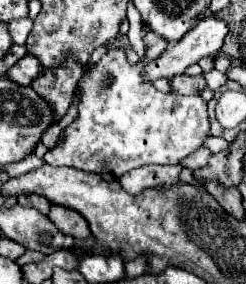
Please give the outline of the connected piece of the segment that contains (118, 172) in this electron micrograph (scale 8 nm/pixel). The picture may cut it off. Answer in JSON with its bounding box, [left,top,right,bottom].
[45,49,211,177]

